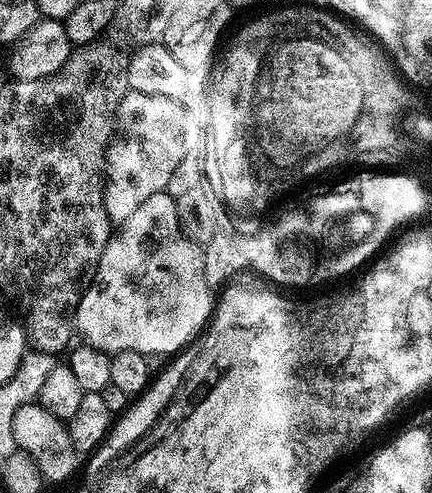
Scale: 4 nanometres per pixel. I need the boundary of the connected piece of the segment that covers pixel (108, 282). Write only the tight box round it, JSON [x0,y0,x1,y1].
[75,190,211,356]

